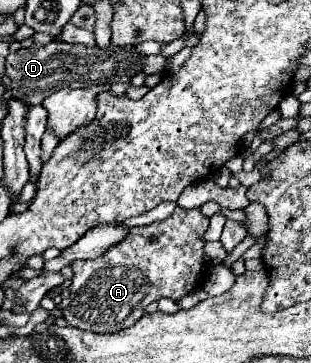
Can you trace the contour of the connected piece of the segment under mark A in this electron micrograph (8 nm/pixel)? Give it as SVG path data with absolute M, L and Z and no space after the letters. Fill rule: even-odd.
M177 208L167 220L161 220L161 222L153 222L153 224L147 224L147 226L137 226L133 230L133 234L129 234L129 238L125 238L125 242L121 242L121 246L113 246L113 250L107 250L101 258L95 258L95 260L77 260L73 262L73 278L71 278L71 294L69 298L65 298L61 302L63 306L63 318L67 320L69 326L75 326L75 328L81 328L81 330L89 330L89 332L119 332L119 330L125 330L125 328L131 328L143 314L145 314L145 306L159 300L159 298L171 298L171 300L179 300L183 296L187 296L191 290L199 288L201 282L203 282L203 276L205 276L205 252L203 252L203 246L207 244L205 238L203 238L203 232L207 230L207 216L201 214L199 208L193 208L193 210L185 210L185 208Z

